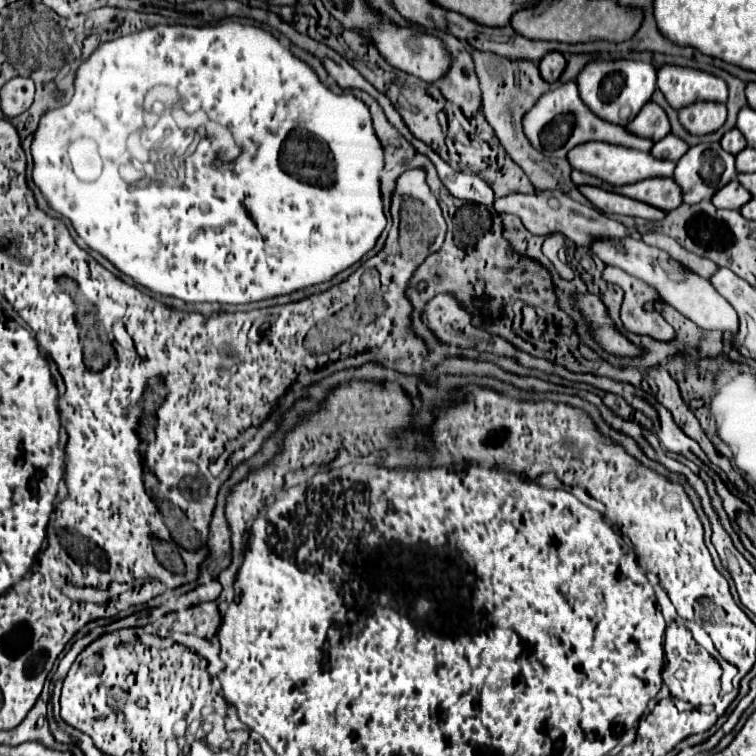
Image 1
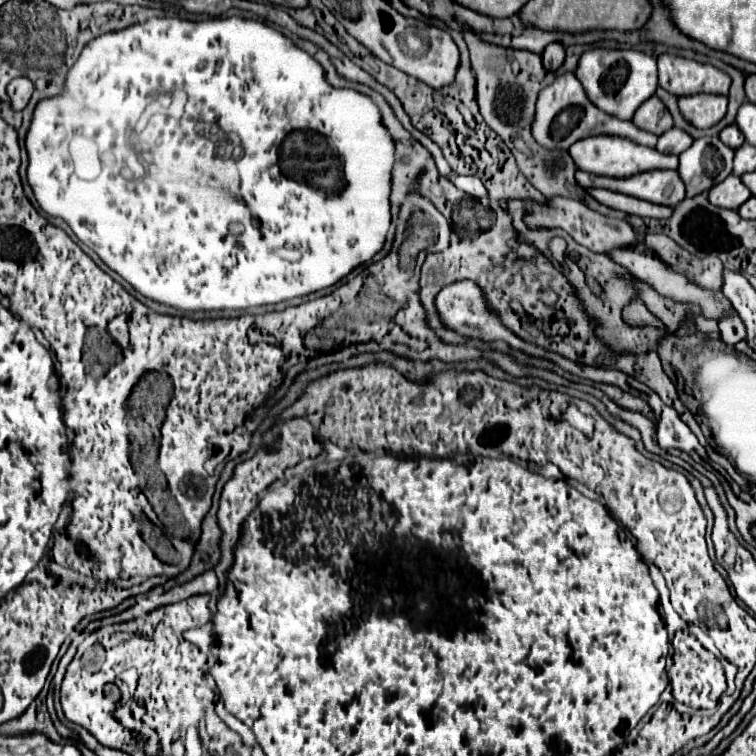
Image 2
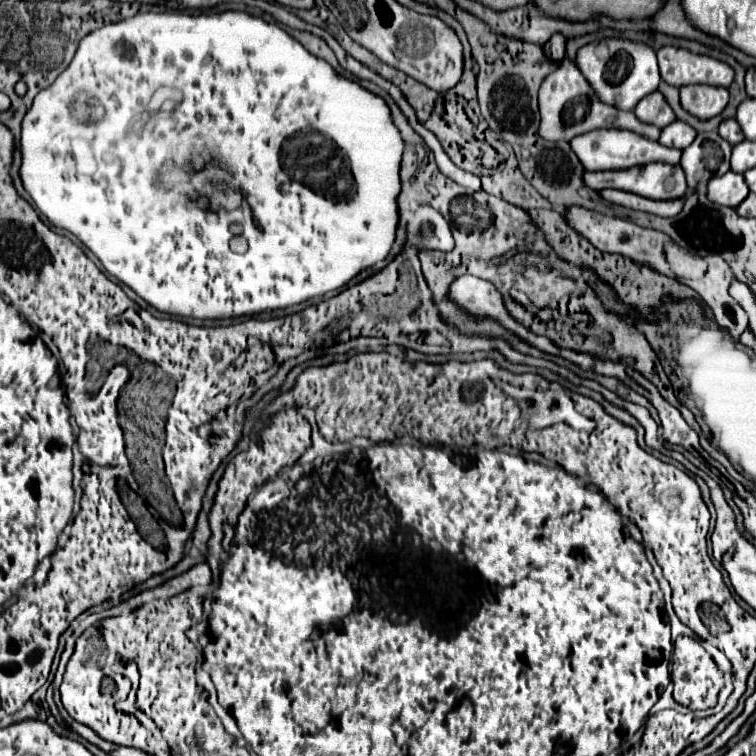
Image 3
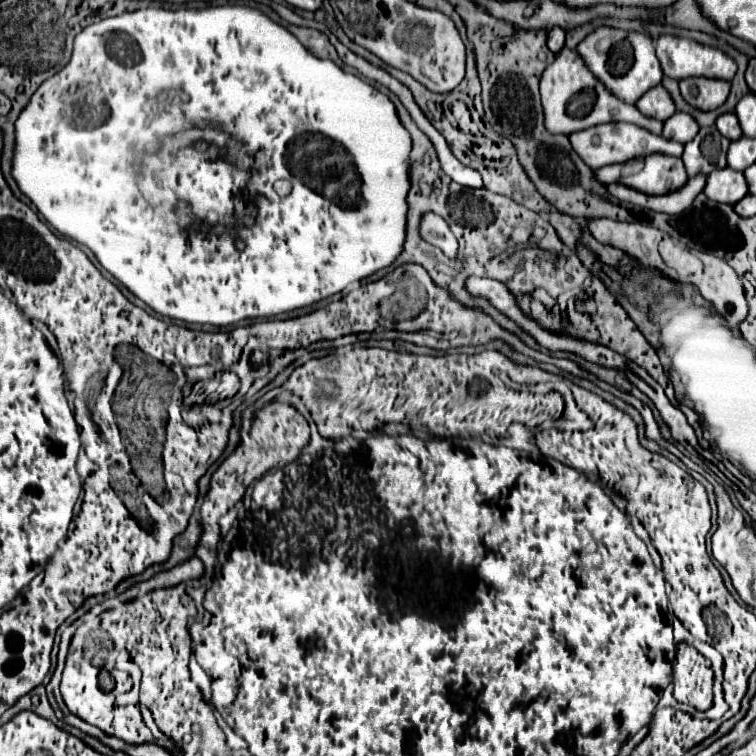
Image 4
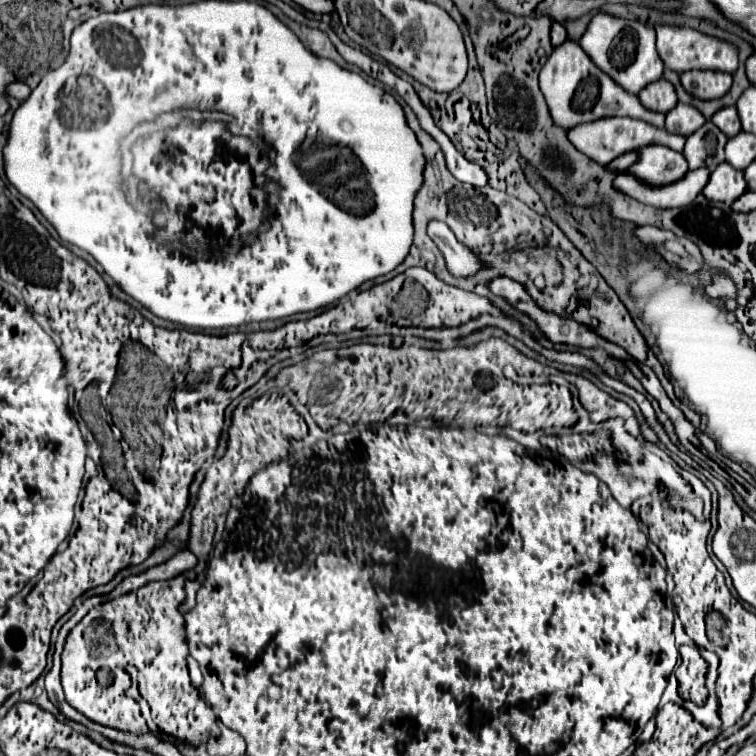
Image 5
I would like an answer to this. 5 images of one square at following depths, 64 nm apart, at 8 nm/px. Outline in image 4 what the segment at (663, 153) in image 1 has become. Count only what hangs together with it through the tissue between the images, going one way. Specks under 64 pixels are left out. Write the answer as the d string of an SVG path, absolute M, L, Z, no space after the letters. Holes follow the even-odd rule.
M676 112L668 122L664 122L664 132L662 136L666 140L676 140L680 144L690 142L696 134L698 134L698 124L690 114L684 112Z

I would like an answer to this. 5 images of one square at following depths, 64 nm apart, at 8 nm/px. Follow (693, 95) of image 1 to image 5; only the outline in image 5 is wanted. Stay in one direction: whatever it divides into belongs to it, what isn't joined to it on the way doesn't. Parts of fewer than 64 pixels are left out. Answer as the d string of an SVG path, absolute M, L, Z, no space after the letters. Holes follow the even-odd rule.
M656 26L656 50L664 60L664 66L682 74L686 70L718 70L734 74L738 68L738 54L736 48L728 42L704 36L690 28L676 28L676 26Z

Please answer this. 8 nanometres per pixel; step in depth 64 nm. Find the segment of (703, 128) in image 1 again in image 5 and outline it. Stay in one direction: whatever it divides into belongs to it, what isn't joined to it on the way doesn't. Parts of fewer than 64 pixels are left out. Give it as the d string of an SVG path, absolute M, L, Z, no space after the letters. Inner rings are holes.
M684 72L680 82L688 94L700 100L716 100L722 98L730 86L732 76L726 72Z

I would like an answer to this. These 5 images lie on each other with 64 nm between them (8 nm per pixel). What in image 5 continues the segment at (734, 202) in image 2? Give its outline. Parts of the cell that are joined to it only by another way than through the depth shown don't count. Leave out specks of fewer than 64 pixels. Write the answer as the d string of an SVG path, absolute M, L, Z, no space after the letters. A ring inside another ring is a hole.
M728 162L720 164L716 170L712 170L708 184L704 186L702 194L708 196L708 200L726 202L732 204L732 200L740 198L746 192L746 180L744 172L732 168Z

